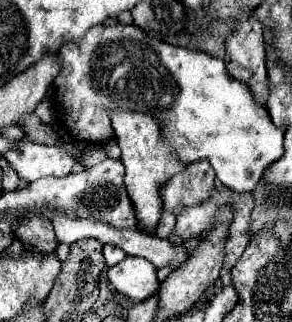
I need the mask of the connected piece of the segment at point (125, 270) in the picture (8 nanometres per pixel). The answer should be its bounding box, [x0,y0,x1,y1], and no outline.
[108,255,160,301]

